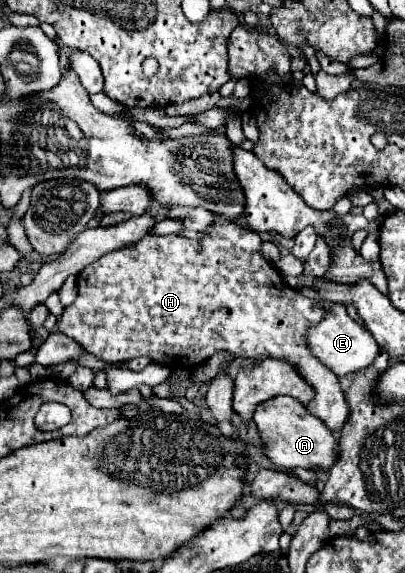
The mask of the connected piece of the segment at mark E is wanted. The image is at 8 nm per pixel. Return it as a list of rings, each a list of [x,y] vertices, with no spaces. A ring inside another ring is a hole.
[[[332,305],[330,311],[326,313],[324,321],[320,321],[316,327],[310,329],[310,333],[306,335],[308,345],[312,349],[312,353],[328,367],[332,369],[338,377],[342,375],[350,375],[356,371],[362,371],[366,367],[370,367],[380,351],[378,343],[374,341],[374,337],[370,335],[368,329],[364,329],[362,325],[358,325],[348,313],[344,305]]]

